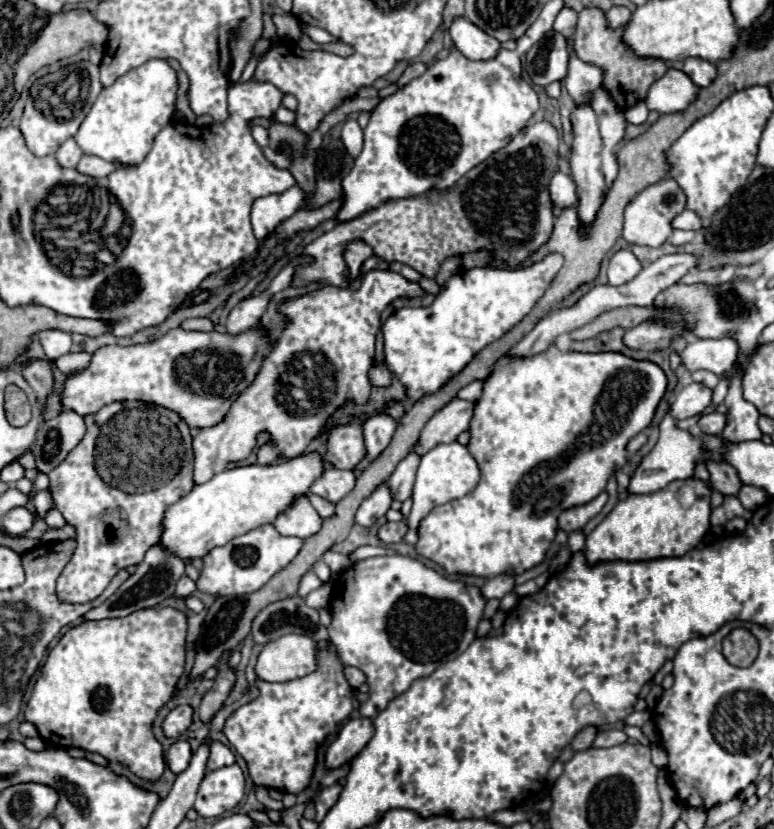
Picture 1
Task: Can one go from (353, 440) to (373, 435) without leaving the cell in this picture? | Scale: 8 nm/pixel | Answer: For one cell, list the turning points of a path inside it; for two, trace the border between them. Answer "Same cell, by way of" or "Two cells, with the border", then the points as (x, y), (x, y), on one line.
Two cells, with the border (353, 470), (360, 463), (360, 460), (364, 458), (365, 446), (363, 425), (365, 424), (367, 418)

